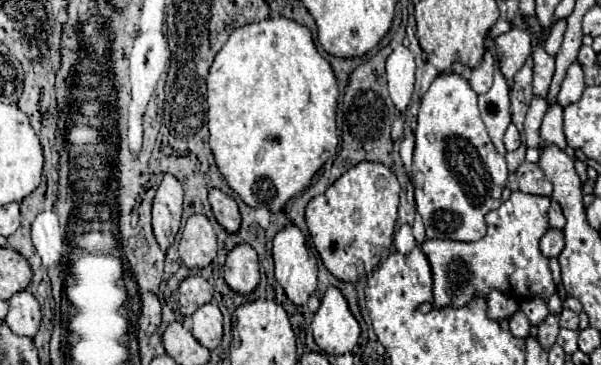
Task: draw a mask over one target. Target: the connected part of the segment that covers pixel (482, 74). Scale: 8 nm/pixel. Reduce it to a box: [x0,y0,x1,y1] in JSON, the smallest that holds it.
[469,50,495,94]

